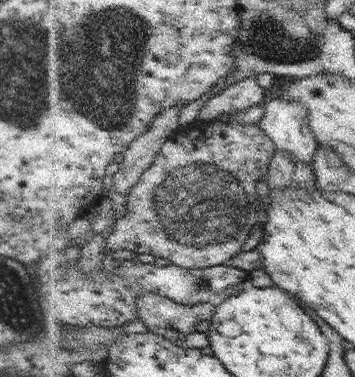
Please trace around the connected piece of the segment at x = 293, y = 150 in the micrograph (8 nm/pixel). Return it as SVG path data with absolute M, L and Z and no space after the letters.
M277 97L268 100L266 108L266 113L259 123L276 143L277 150L281 149L290 153L299 162L314 164L321 145L315 132L311 129L311 118L307 106L297 103L295 100L289 100L289 97Z

